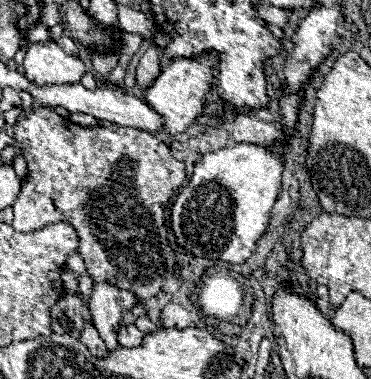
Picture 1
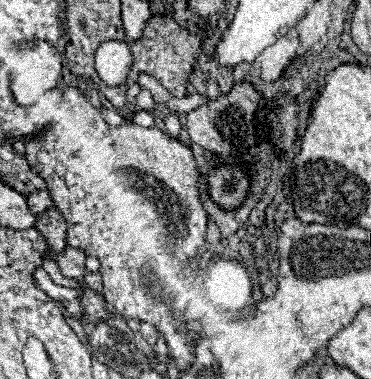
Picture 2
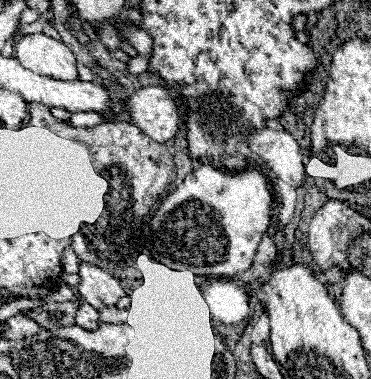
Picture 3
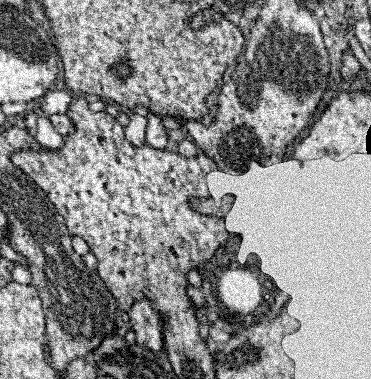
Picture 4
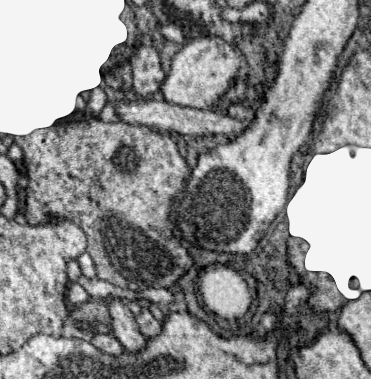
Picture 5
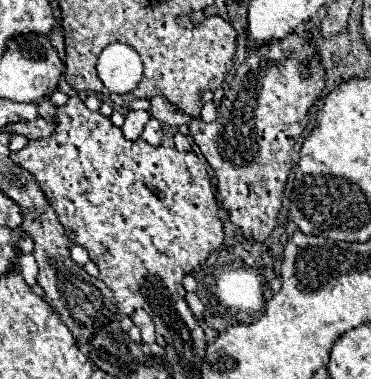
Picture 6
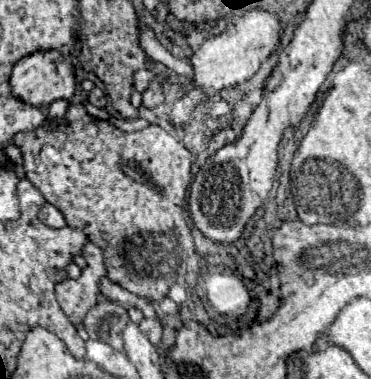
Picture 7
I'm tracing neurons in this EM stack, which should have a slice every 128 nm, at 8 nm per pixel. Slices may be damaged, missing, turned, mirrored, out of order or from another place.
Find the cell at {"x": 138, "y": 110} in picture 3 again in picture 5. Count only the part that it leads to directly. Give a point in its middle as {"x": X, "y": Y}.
{"x": 204, "y": 68}

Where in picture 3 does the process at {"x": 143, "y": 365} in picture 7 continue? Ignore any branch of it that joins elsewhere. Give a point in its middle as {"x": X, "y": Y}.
{"x": 98, "y": 287}

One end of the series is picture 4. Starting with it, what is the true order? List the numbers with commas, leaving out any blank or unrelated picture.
4, 6, 2, 7, 5, 1, 3

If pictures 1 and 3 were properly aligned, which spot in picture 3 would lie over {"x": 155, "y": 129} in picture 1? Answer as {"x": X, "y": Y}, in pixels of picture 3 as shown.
{"x": 159, "y": 125}

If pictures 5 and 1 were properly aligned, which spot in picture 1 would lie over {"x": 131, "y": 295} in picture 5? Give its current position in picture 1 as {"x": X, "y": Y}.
{"x": 129, "y": 306}

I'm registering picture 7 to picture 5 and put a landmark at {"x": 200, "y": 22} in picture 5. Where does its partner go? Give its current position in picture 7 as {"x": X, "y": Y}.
{"x": 205, "y": 26}

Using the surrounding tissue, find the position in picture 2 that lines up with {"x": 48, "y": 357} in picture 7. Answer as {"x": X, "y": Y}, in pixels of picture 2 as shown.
{"x": 46, "y": 366}

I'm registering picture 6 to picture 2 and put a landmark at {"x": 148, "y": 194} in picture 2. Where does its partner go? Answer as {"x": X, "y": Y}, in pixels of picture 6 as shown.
{"x": 153, "y": 199}

